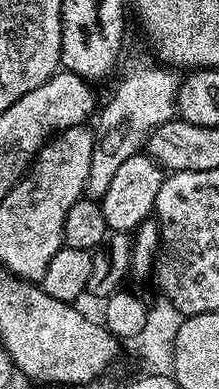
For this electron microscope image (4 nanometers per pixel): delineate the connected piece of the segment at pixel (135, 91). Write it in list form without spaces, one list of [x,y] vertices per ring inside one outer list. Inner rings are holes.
[[[151,61],[133,62],[128,67],[127,74],[120,79],[115,94],[108,99],[107,106],[98,110],[97,118],[99,117],[103,126],[97,129],[93,163],[89,163],[89,179],[85,190],[88,198],[102,199],[109,182],[113,180],[113,175],[117,175],[117,170],[123,166],[125,159],[140,152],[149,134],[161,127],[161,123],[176,116],[175,100],[181,80],[180,74],[174,68]]]

